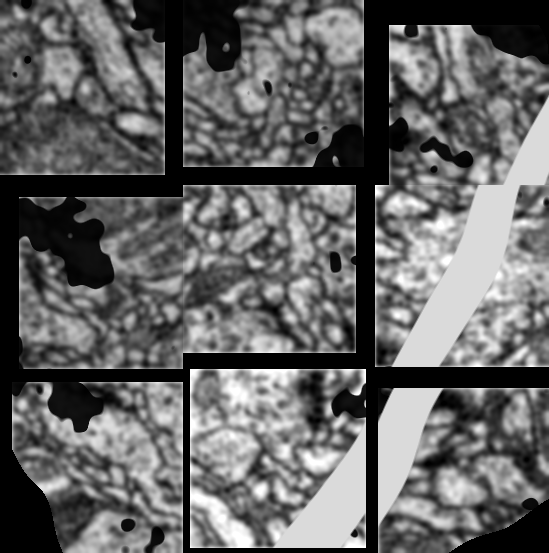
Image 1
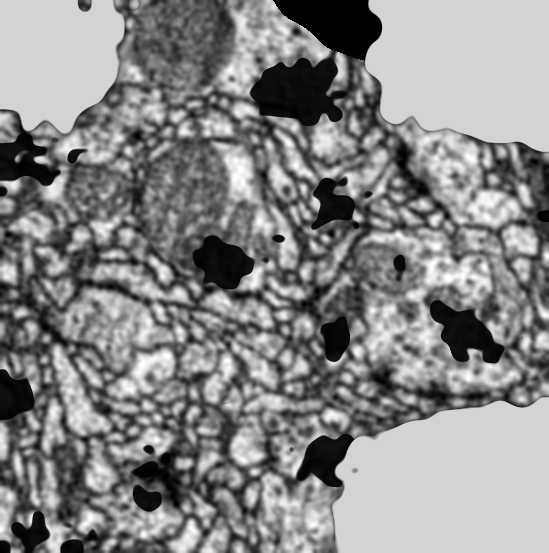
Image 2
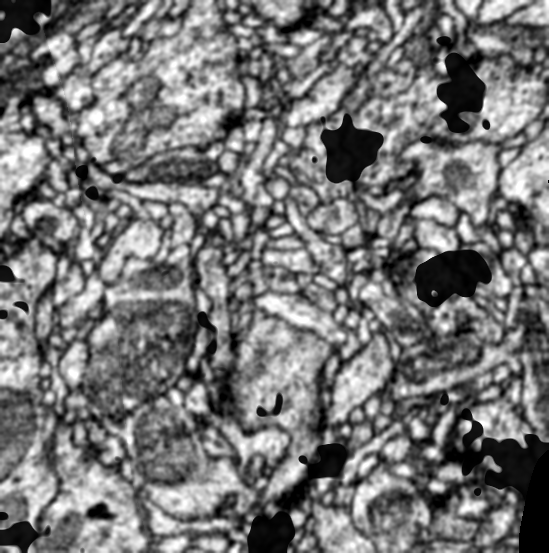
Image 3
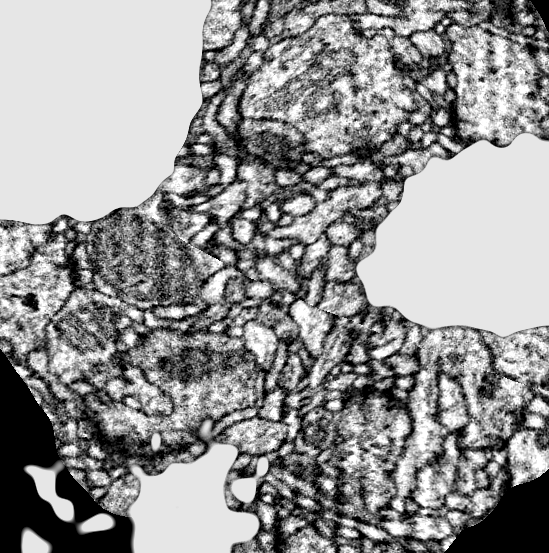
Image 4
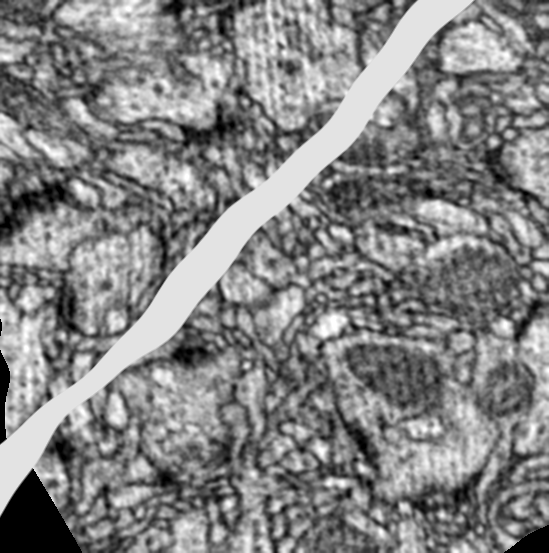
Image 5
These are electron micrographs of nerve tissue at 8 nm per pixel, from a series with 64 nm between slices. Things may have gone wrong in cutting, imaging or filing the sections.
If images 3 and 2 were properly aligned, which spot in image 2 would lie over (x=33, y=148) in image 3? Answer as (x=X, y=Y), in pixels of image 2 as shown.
(x=455, y=181)

